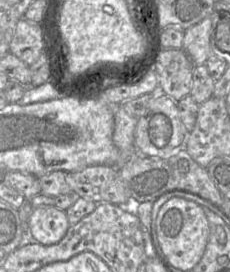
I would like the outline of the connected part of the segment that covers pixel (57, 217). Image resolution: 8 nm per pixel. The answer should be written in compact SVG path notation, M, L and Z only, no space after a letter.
M39 206L29 215L27 233L32 241L53 245L65 236L70 226L66 211L54 206Z

